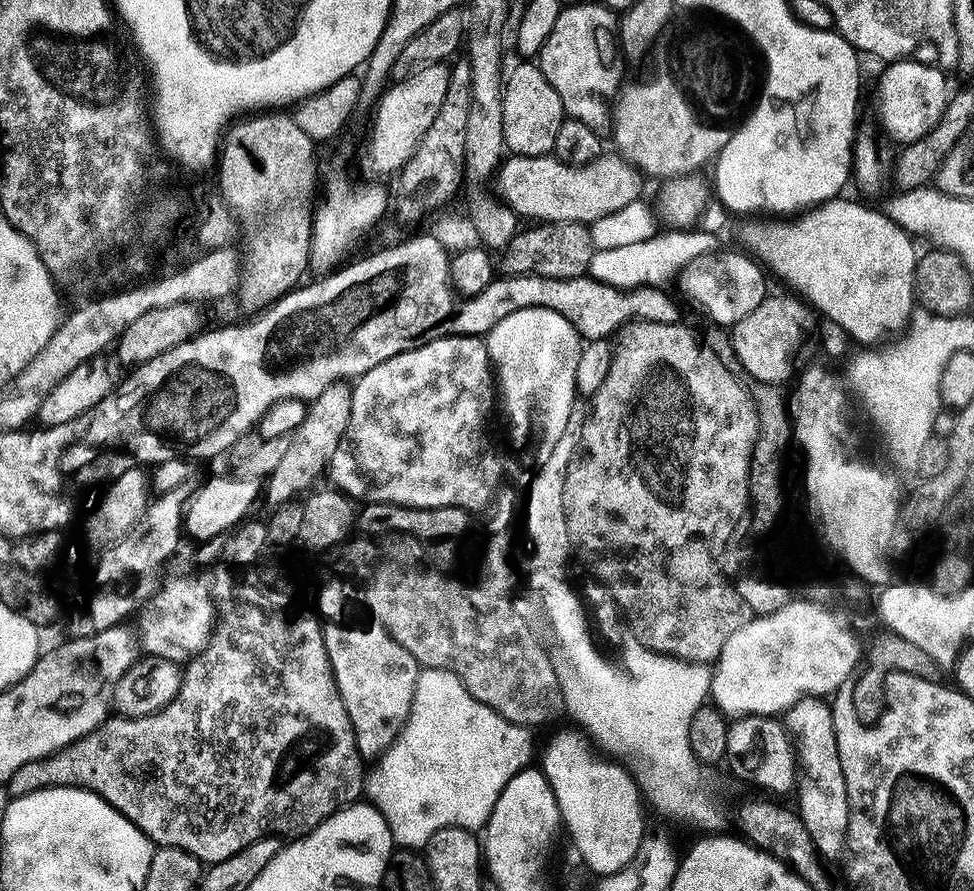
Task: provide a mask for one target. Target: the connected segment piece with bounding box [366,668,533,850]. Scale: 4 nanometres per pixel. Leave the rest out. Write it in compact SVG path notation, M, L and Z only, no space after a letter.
M429 668L421 671L420 678L416 682L416 697L412 703L412 713L408 719L408 725L404 728L404 733L396 740L396 745L387 752L385 756L380 757L376 773L372 776L372 781L366 788L366 796L369 801L383 814L388 823L388 829L392 832L393 841L404 850L424 850L427 849L430 838L438 834L438 830L443 828L464 828L473 834L479 833L487 828L488 820L492 816L494 806L498 802L500 795L506 790L507 784L531 765L532 760L532 736L533 733L527 728L519 728L517 724L512 724L506 718L502 718L494 710L482 706L462 686L462 682L452 672L443 672Z

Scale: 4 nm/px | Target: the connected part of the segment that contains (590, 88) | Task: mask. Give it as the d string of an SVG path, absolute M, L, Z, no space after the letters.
M603 2L565 7L554 26L554 34L546 38L538 63L550 86L558 90L558 98L562 98L564 111L571 119L586 122L586 126L597 130L611 125L614 101L625 83L625 65L618 47L618 16L613 9Z

